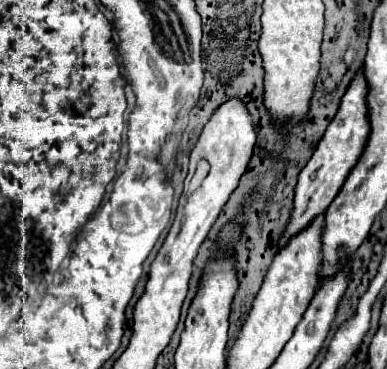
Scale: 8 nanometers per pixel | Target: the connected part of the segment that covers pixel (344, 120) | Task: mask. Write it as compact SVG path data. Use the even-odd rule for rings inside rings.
M359 69L355 73L349 89L345 91L345 95L341 99L337 115L329 123L329 127L327 127L325 135L321 137L321 141L317 143L317 149L313 151L313 157L309 159L309 163L299 173L299 183L295 187L295 207L293 207L293 213L291 213L291 221L287 225L287 233L283 233L283 241L279 241L281 245L285 245L291 235L295 235L299 229L309 225L309 221L313 217L317 217L319 213L323 213L331 205L331 201L335 199L335 195L339 193L343 183L347 181L347 175L351 173L353 165L363 155L369 133L371 133L367 87L369 85L367 85L367 79L365 79L365 71Z

